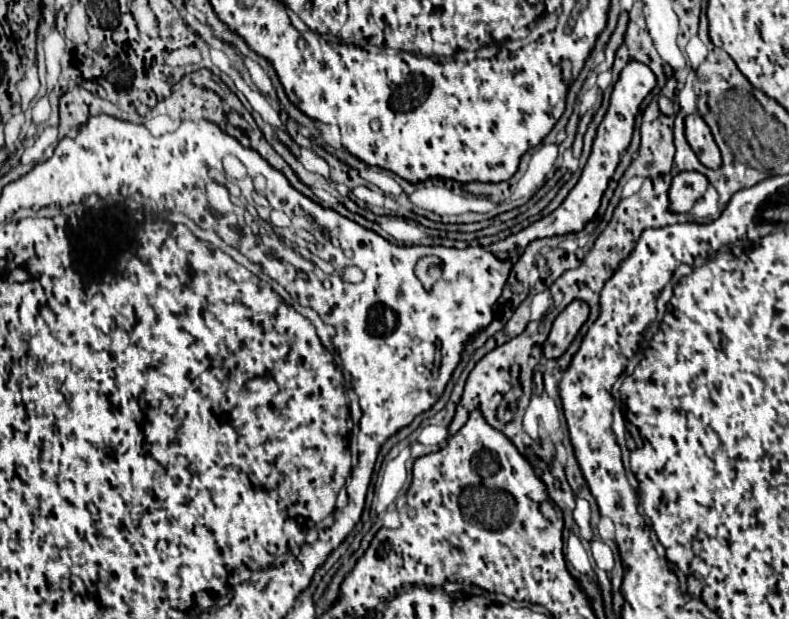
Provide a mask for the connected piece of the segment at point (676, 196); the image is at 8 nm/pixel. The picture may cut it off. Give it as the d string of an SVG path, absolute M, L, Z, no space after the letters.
M683 171L671 179L671 213L689 213L693 205L705 195L707 191L707 177L697 171Z

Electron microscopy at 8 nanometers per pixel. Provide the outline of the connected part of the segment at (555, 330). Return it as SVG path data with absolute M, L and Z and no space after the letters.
M583 301L569 303L553 321L553 327L549 331L547 341L543 343L543 355L547 359L555 359L565 353L565 349L575 339L577 331L589 317L589 305Z

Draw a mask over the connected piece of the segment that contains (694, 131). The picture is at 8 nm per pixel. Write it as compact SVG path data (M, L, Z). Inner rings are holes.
M697 113L685 117L685 139L705 167L709 167L709 169L721 167L719 147L715 145L711 131L707 129L707 123Z

